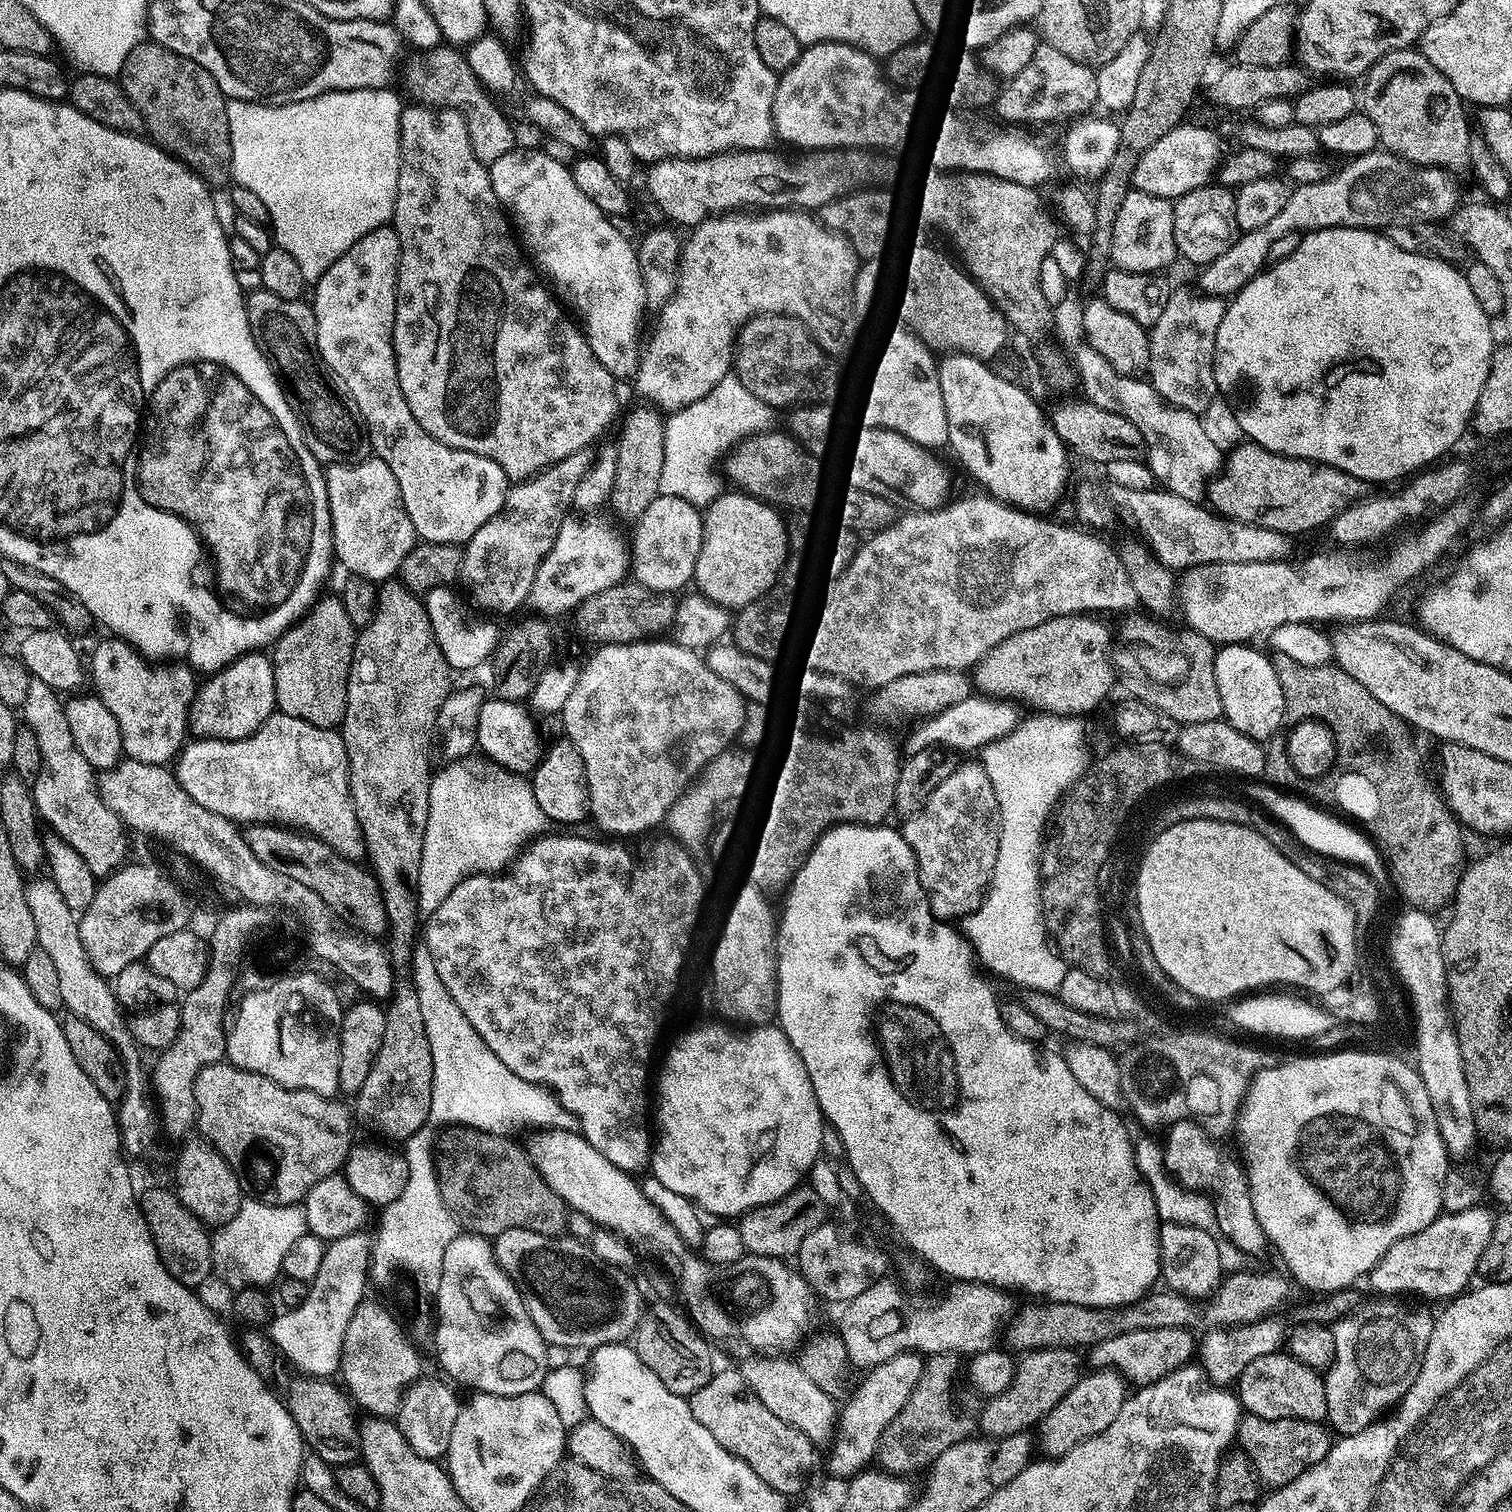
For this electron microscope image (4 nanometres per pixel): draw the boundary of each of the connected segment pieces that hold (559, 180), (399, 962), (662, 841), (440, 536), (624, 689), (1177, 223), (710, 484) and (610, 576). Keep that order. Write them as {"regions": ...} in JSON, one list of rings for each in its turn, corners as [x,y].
{"regions":[[[[542,150],[520,151],[502,154],[488,168],[500,207],[510,217],[530,260],[532,255],[531,263],[556,283],[555,291],[562,300],[564,295],[563,303],[580,315],[594,358],[612,376],[635,377],[642,355],[636,350],[636,326],[646,301],[633,245],[628,245],[627,238],[612,225],[615,223],[574,186],[565,165]]],[[[393,578],[383,581],[379,585],[376,594],[376,613],[372,621],[362,629],[359,629],[356,637],[356,649],[352,655],[352,665],[350,666],[350,678],[348,679],[348,689],[346,690],[346,714],[342,725],[342,735],[346,754],[348,755],[348,789],[352,795],[352,805],[356,811],[356,817],[360,823],[360,833],[364,836],[364,851],[366,853],[367,863],[370,865],[370,871],[375,876],[380,887],[380,897],[384,903],[384,913],[388,919],[386,931],[388,931],[388,940],[386,947],[388,957],[392,960],[397,969],[407,969],[412,963],[412,954],[414,945],[417,943],[418,933],[422,928],[422,913],[418,906],[418,870],[422,866],[422,842],[426,838],[426,818],[430,810],[430,782],[433,773],[428,772],[428,751],[434,744],[434,733],[437,731],[436,719],[438,710],[442,710],[442,702],[446,702],[449,692],[453,691],[452,676],[453,669],[448,667],[446,658],[442,654],[438,642],[436,641],[436,632],[432,628],[432,618],[429,609],[426,607],[417,593],[411,592],[407,586],[400,583],[399,579]]],[[[541,834],[531,841],[508,864],[506,870],[501,870],[495,874],[481,874],[479,876],[471,876],[462,882],[458,882],[458,886],[454,886],[454,890],[450,890],[450,894],[446,894],[446,902],[442,902],[442,906],[438,906],[438,910],[434,910],[427,917],[426,923],[422,928],[422,944],[426,949],[426,955],[434,958],[434,970],[438,970],[438,978],[442,978],[442,986],[446,986],[446,990],[450,994],[450,998],[454,998],[454,1002],[458,1002],[458,1010],[462,1010],[462,1014],[466,1014],[466,1022],[470,1022],[470,1026],[474,1026],[476,1033],[482,1038],[482,1042],[486,1042],[486,1046],[490,1046],[490,1050],[494,1050],[494,1054],[502,1062],[502,1066],[506,1066],[514,1074],[518,1074],[518,1078],[522,1078],[531,1084],[538,1084],[548,1089],[553,1096],[559,1101],[561,1107],[568,1112],[569,1117],[574,1118],[580,1125],[578,1131],[580,1135],[586,1138],[586,1142],[590,1142],[590,1146],[594,1146],[594,1150],[598,1150],[598,1154],[602,1154],[606,1158],[610,1158],[610,1162],[614,1162],[614,1166],[618,1166],[622,1171],[629,1174],[637,1174],[649,1167],[653,1162],[654,1153],[654,1132],[648,1129],[648,1120],[650,1124],[650,1108],[648,1112],[648,1075],[652,1072],[652,1055],[656,1052],[656,1043],[660,1040],[660,1035],[664,1032],[664,1027],[671,1022],[675,1016],[684,1016],[687,1012],[709,1012],[709,1017],[719,1017],[721,1021],[731,1022],[736,1026],[768,1026],[777,1019],[776,1015],[776,961],[778,959],[778,920],[774,915],[774,908],[764,908],[764,900],[760,900],[760,892],[756,892],[756,888],[748,888],[748,892],[735,893],[736,901],[728,908],[728,913],[724,916],[724,921],[719,924],[716,920],[704,920],[704,911],[707,910],[708,904],[704,901],[704,880],[700,877],[700,872],[696,869],[696,864],[692,861],[692,856],[683,848],[685,845],[679,839],[668,836],[656,836],[653,840],[641,839],[637,846],[636,852],[631,852],[624,842],[608,842],[612,844],[603,844],[600,840],[587,840],[584,836],[548,836],[549,834]]],[[[385,226],[383,228],[370,230],[370,234],[358,238],[358,242],[354,242],[354,246],[350,246],[350,250],[346,250],[346,254],[342,254],[342,258],[338,258],[334,262],[334,266],[330,266],[330,270],[326,270],[326,274],[322,274],[322,278],[316,281],[314,285],[316,300],[313,299],[311,301],[312,313],[316,315],[318,350],[329,372],[331,372],[342,385],[343,391],[346,393],[348,399],[356,403],[356,408],[360,411],[361,421],[368,434],[368,443],[371,451],[382,462],[386,462],[386,466],[390,466],[390,470],[394,473],[394,478],[398,478],[398,490],[402,494],[404,509],[410,518],[410,522],[414,522],[414,530],[416,531],[417,537],[419,537],[421,541],[430,544],[459,544],[464,546],[467,545],[468,539],[470,539],[471,536],[478,534],[478,530],[482,530],[482,526],[486,526],[486,522],[490,522],[490,518],[494,518],[494,514],[498,514],[504,510],[504,503],[506,502],[506,494],[510,487],[510,481],[508,475],[502,470],[502,466],[498,466],[498,462],[494,462],[482,454],[458,450],[457,448],[451,448],[442,442],[438,442],[433,436],[426,434],[426,430],[422,430],[422,426],[418,426],[414,414],[410,414],[410,406],[406,406],[406,398],[402,398],[402,386],[398,386],[396,355],[394,354],[394,346],[392,345],[394,314],[396,313],[396,271],[399,265],[400,243],[398,242],[398,234],[396,233],[395,227]]],[[[643,638],[641,640],[637,640],[635,642],[631,642],[628,644],[602,644],[599,645],[595,649],[596,653],[593,654],[592,657],[589,658],[588,661],[583,661],[580,673],[578,674],[578,682],[574,682],[574,690],[570,690],[570,698],[566,698],[566,702],[564,703],[564,710],[562,713],[562,719],[564,719],[564,732],[563,735],[566,739],[576,747],[578,750],[578,754],[582,758],[582,762],[584,763],[584,787],[588,792],[588,804],[586,807],[587,815],[592,816],[592,820],[597,824],[598,827],[601,828],[604,832],[609,832],[609,837],[612,838],[628,838],[624,836],[636,836],[639,837],[641,834],[639,832],[644,832],[647,828],[652,828],[656,823],[659,822],[660,819],[667,817],[669,813],[671,813],[673,806],[679,802],[681,796],[684,795],[685,792],[688,791],[689,788],[692,787],[694,781],[703,773],[704,769],[714,760],[717,756],[721,756],[724,751],[729,747],[728,744],[732,739],[739,737],[741,735],[741,728],[744,727],[744,718],[746,711],[746,701],[743,696],[740,695],[738,690],[734,690],[734,686],[730,686],[730,682],[722,682],[722,678],[718,678],[718,674],[714,674],[714,670],[710,670],[706,667],[703,662],[703,659],[693,649],[683,648],[681,644],[677,644],[673,642],[671,639],[665,638],[665,640],[656,641],[656,638],[646,639]]],[[[1209,182],[1174,201],[1174,242],[1181,257],[1185,256],[1192,264],[1205,266],[1230,250],[1238,237],[1236,200],[1231,194],[1227,187]]],[[[732,372],[723,376],[702,399],[675,409],[664,424],[660,495],[682,498],[699,508],[708,507],[722,492],[710,469],[716,456],[724,450],[729,451],[747,436],[769,431],[772,414],[773,407],[750,394]]],[[[596,510],[587,514],[569,514],[560,523],[558,534],[546,554],[546,558],[538,566],[538,574],[534,578],[534,586],[530,597],[530,604],[533,604],[535,611],[545,618],[560,616],[571,613],[586,598],[594,594],[602,594],[602,590],[623,585],[624,575],[627,577],[630,572],[630,544],[620,533],[620,528],[615,524],[617,521],[611,515],[599,516],[601,513]]]]}

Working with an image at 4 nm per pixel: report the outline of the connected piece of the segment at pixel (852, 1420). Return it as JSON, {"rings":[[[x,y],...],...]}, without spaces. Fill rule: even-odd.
{"rings":[[[903,1352],[886,1362],[867,1369],[864,1381],[851,1393],[838,1412],[838,1441],[836,1453],[828,1460],[827,1471],[833,1476],[851,1478],[863,1472],[877,1459],[880,1439],[886,1426],[906,1406],[918,1378],[924,1373],[925,1357],[919,1352]]]}

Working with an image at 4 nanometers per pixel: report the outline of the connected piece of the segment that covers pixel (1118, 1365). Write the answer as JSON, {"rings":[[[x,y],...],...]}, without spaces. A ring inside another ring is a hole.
{"rings":[[[1155,1328],[1123,1332],[1114,1338],[1106,1338],[1100,1344],[1091,1345],[1091,1367],[1096,1370],[1117,1370],[1133,1385],[1153,1384],[1169,1376],[1171,1372],[1193,1363],[1198,1352],[1198,1340],[1187,1328]]]}

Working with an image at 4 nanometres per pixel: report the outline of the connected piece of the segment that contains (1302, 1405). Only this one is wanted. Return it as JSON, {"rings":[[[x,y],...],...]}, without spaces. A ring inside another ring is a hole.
{"rings":[[[1287,1351],[1271,1352],[1262,1358],[1254,1358],[1238,1381],[1240,1407],[1247,1415],[1281,1420],[1323,1421],[1328,1414],[1324,1377],[1319,1371],[1298,1362]]]}

